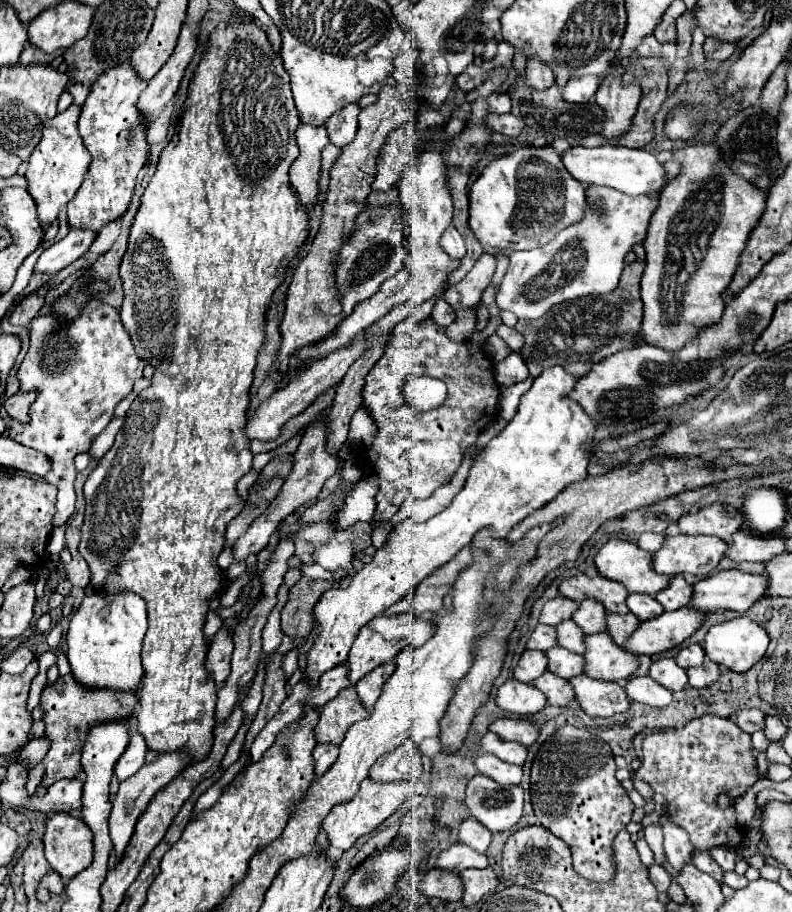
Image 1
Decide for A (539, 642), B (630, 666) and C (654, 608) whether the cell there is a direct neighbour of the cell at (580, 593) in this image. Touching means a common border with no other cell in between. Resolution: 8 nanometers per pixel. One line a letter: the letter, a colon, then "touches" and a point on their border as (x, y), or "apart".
A: apart
B: apart
C: touches (626, 602)

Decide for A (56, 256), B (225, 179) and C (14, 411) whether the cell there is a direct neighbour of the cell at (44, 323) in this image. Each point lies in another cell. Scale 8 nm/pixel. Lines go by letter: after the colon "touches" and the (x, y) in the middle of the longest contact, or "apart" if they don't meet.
A: apart
B: touches (130, 338)
C: touches (28, 408)

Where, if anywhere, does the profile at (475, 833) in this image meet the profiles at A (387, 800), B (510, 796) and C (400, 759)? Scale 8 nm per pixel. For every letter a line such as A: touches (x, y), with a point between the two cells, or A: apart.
A: apart
B: touches (481, 824)
C: apart

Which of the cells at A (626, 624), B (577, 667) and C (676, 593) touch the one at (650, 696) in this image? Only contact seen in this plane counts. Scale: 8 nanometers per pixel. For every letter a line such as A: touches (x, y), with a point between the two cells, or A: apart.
A: apart
B: apart
C: apart

